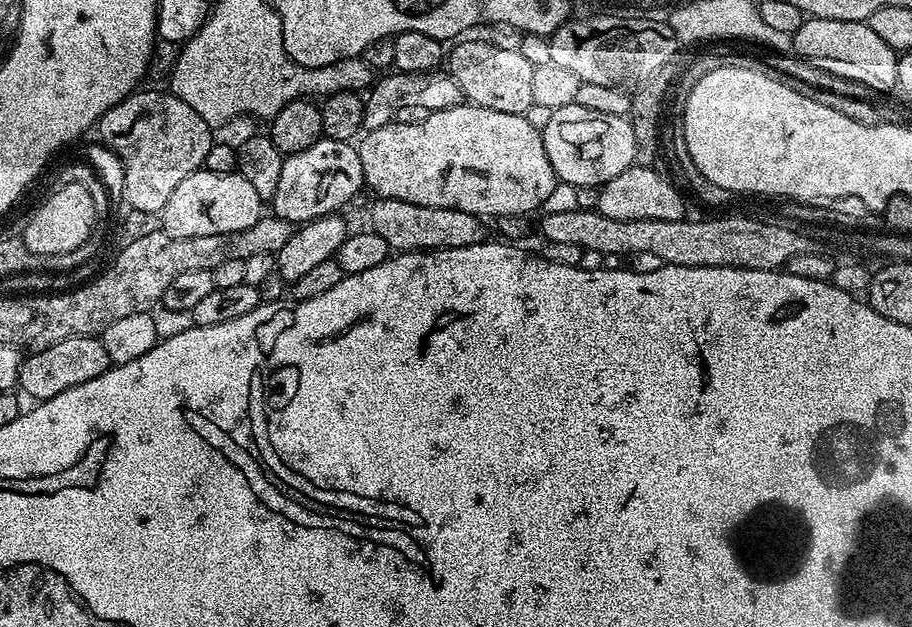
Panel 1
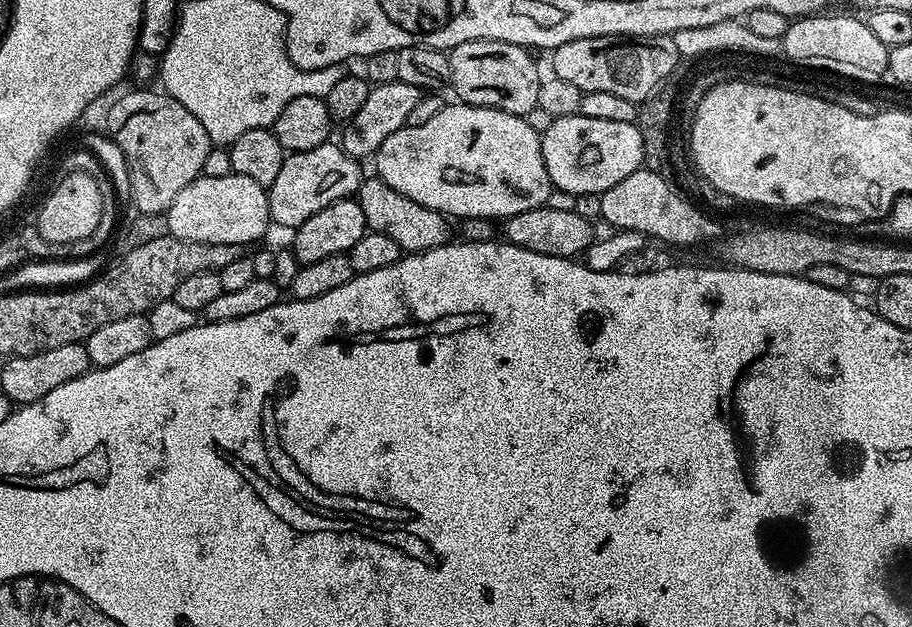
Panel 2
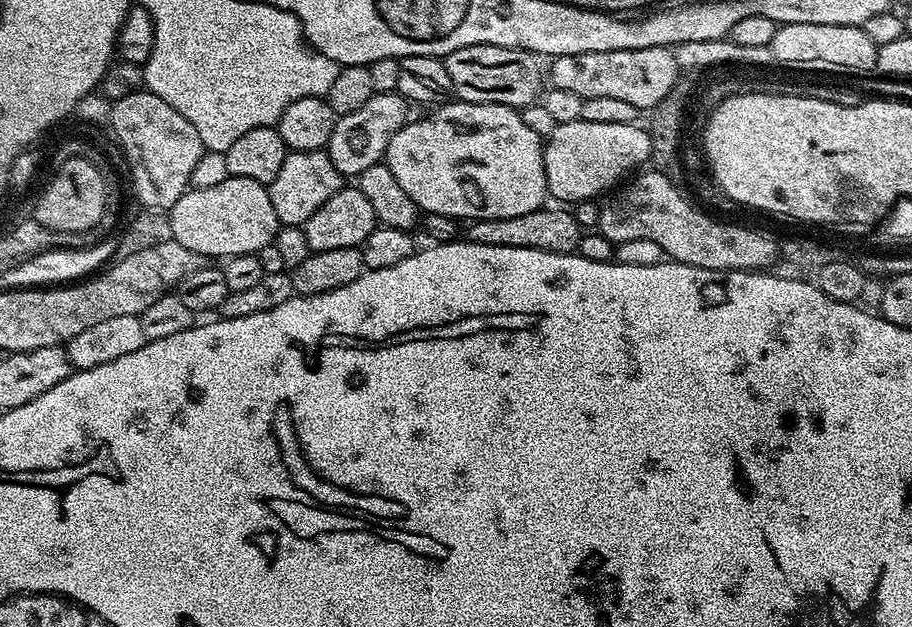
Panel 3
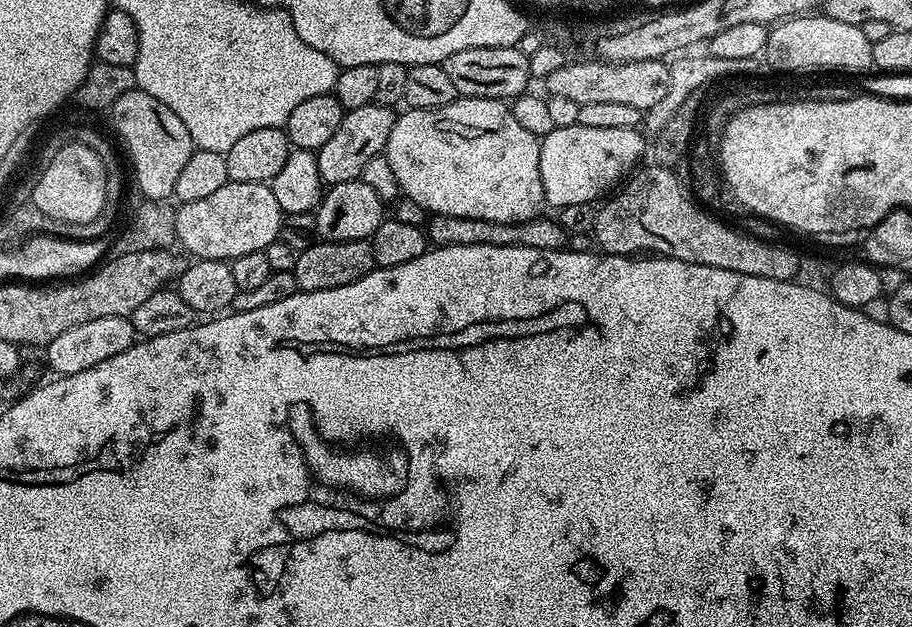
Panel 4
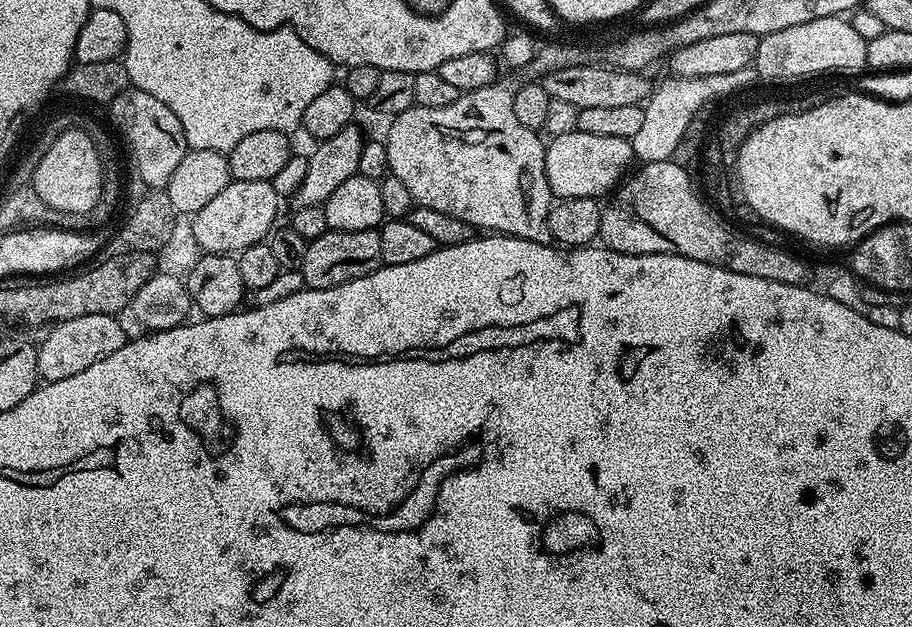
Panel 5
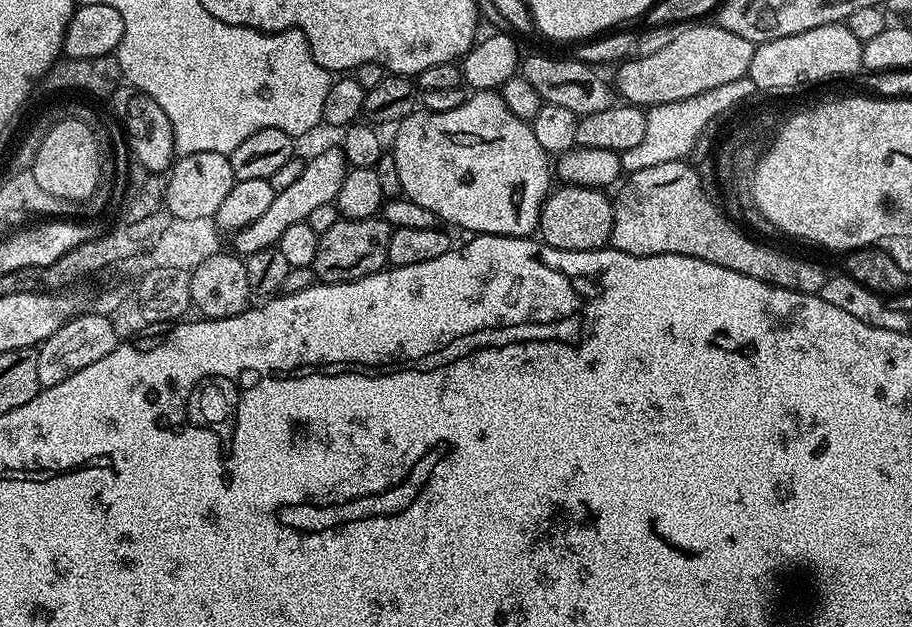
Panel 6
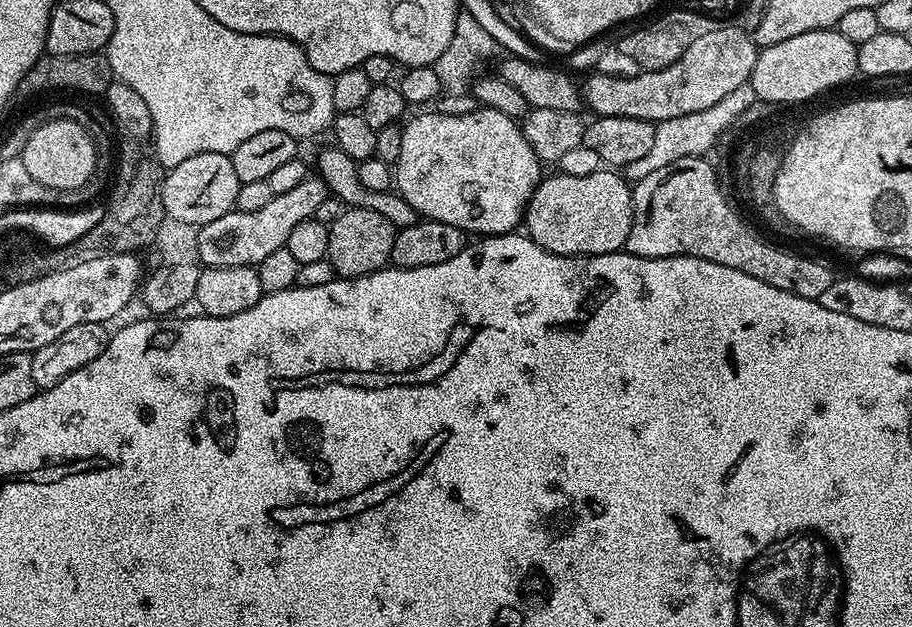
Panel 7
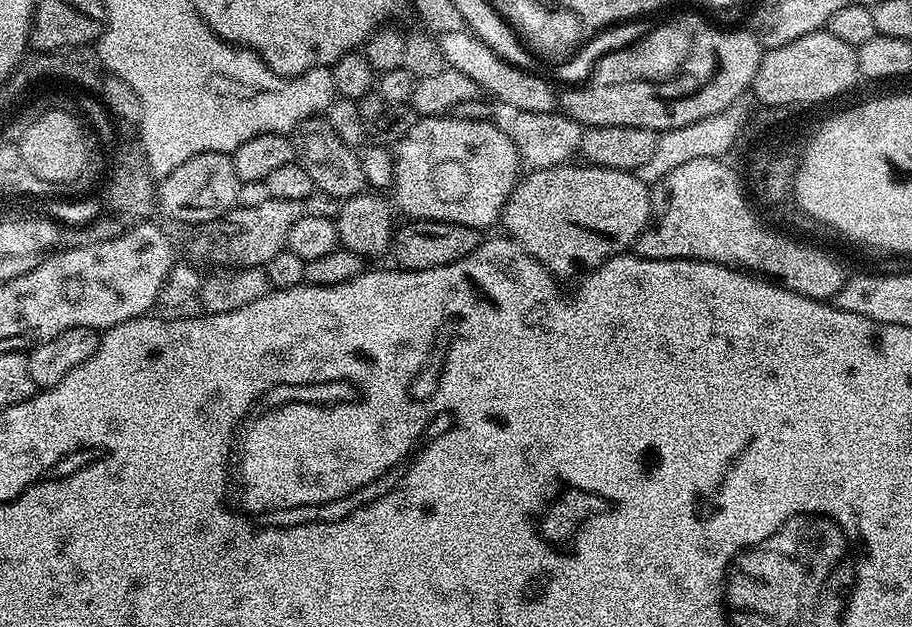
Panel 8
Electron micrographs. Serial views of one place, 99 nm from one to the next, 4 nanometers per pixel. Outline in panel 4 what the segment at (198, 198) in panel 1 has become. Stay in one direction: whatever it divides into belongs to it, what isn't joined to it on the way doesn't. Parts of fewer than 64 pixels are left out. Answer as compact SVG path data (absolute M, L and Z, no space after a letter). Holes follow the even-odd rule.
M229 182L210 194L201 198L199 202L186 202L175 209L176 213L176 239L179 247L182 246L189 252L189 257L197 260L226 260L232 261L242 254L262 252L270 242L280 239L280 224L285 213L278 206L278 198L274 198L268 184L255 184L254 182Z

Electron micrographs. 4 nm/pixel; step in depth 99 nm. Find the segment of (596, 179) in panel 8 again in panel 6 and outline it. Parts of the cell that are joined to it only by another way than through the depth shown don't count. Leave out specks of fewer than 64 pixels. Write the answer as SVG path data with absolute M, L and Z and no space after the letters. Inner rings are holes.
M565 183L562 188L549 191L540 207L538 236L543 243L558 250L594 250L603 248L611 241L614 226L613 197L608 192Z

